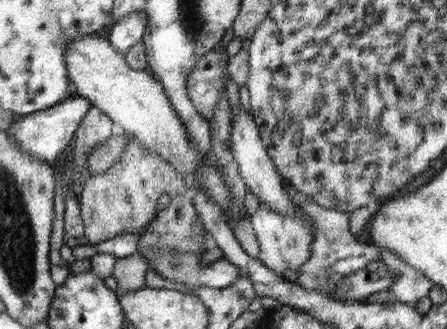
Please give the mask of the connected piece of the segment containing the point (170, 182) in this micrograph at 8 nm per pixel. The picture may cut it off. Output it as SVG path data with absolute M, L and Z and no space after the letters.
M127 136L127 144L117 162L101 174L91 174L79 194L80 215L85 236L95 244L122 234L139 233L144 230L158 211L157 200L167 193L175 198L192 192L184 176L161 155L150 151L140 141Z

